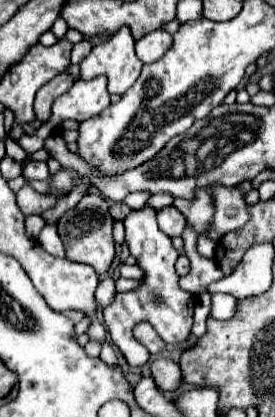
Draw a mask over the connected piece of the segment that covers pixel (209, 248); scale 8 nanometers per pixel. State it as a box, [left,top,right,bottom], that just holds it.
[196,235,216,259]

